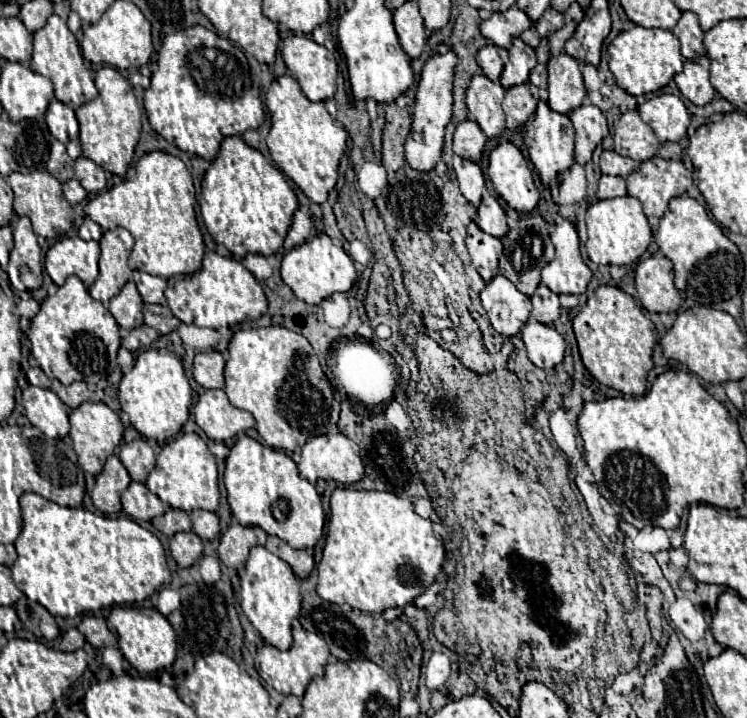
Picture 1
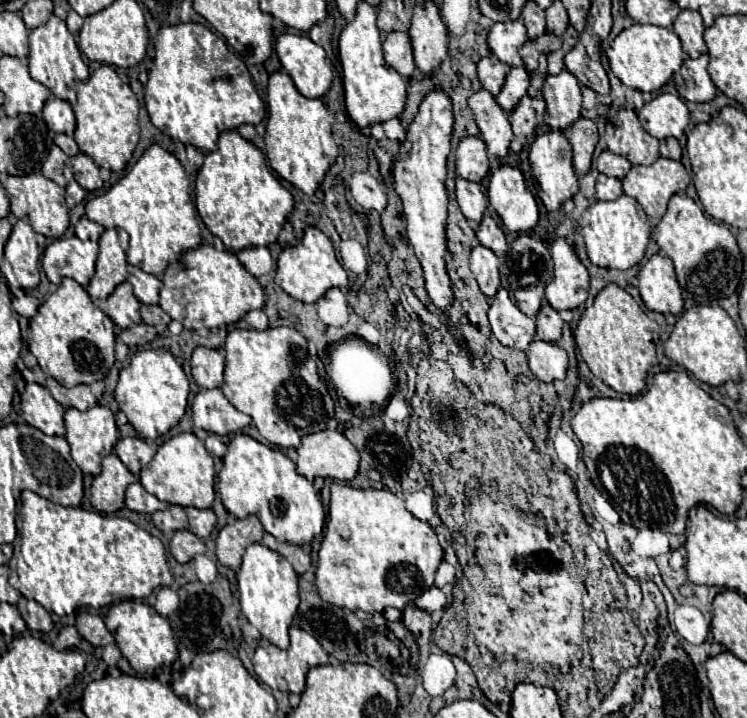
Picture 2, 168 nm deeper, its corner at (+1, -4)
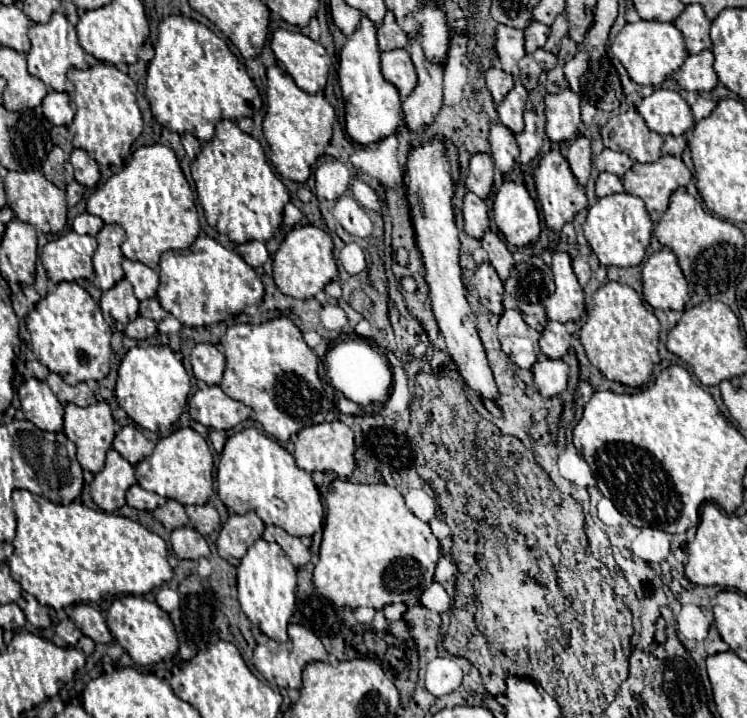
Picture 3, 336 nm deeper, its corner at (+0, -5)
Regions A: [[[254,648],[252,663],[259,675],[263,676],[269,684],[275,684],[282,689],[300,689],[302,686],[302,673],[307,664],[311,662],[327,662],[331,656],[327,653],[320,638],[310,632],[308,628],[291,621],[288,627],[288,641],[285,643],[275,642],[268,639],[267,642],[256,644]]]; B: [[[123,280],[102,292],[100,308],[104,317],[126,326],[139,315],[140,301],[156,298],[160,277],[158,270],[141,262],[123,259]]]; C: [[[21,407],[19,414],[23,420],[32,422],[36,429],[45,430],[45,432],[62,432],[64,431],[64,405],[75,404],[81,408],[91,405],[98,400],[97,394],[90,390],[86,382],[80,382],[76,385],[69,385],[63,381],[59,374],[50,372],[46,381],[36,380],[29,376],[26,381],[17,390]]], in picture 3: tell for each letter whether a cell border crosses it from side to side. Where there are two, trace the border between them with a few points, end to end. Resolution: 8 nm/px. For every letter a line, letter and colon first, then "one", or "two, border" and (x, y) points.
A: one
B: two, border (124, 278), (132, 286), (134, 294), (140, 300)
C: two, border (46, 380), (48, 387), (64, 404)

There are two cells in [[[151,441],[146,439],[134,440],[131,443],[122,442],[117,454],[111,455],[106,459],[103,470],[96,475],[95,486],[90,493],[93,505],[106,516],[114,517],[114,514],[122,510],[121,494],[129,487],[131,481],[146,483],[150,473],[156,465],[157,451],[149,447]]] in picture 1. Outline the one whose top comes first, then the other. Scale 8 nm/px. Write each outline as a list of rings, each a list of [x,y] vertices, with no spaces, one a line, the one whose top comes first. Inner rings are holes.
[[[146,439],[134,440],[131,443],[122,442],[117,455],[129,472],[132,481],[146,483],[156,465],[157,451],[149,447],[151,441]]]
[[[118,455],[109,456],[101,473],[96,475],[95,486],[90,493],[93,505],[102,514],[114,517],[122,510],[121,494],[131,481]]]

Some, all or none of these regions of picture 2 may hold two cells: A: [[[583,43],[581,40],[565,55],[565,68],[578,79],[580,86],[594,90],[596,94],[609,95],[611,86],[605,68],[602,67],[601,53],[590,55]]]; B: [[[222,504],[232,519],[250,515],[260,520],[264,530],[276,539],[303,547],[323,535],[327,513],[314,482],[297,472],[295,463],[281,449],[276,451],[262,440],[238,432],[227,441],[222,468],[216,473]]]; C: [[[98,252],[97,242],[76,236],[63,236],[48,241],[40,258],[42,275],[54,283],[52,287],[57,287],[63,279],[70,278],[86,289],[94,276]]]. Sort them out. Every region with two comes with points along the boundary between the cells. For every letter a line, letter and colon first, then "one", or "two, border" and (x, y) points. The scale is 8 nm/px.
A: one
B: one
C: one

